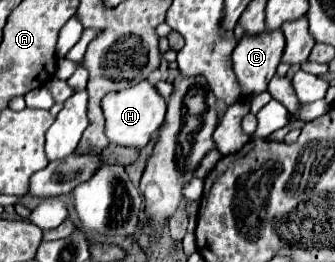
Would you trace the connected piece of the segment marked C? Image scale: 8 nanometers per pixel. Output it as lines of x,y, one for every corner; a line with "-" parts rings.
281,29
265,31
253,37
243,35
233,51
233,69
243,87
245,99
253,99
267,89
267,83
281,61
283,49
285,37

